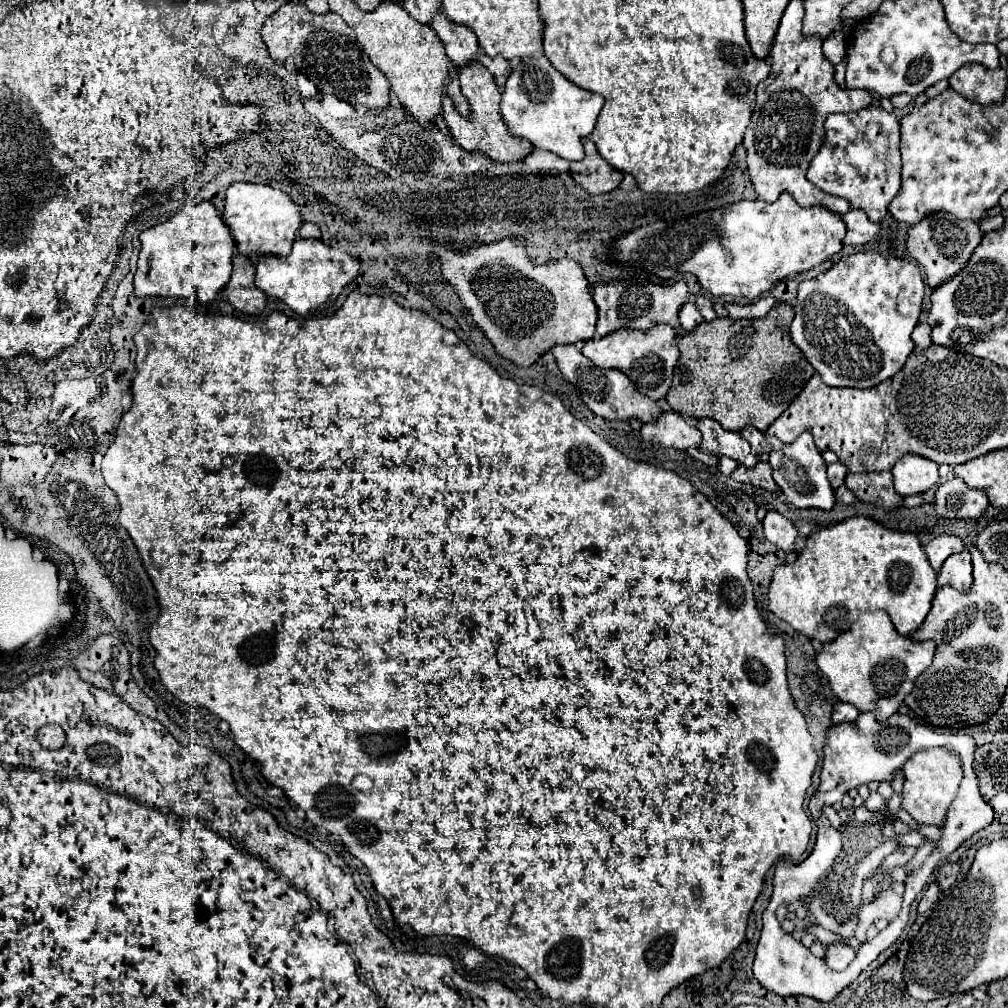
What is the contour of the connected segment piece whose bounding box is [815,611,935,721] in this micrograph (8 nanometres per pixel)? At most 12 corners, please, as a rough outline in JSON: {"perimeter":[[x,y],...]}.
{"perimeter":[[863,613],[815,661],[839,701],[885,721],[933,641]]}

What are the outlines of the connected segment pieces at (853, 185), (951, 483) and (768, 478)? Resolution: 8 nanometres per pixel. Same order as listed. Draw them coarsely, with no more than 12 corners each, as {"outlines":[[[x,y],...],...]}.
{"outlines":[[[835,113],[807,179],[881,221],[899,193],[899,121]],[[961,477],[935,493],[935,511],[947,519],[979,519],[987,495]],[[768,462],[747,469],[738,465],[731,474],[735,481],[769,492],[780,490]]]}

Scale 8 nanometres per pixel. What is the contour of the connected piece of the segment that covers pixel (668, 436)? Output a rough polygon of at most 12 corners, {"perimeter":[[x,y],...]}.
{"perimeter":[[667,411],[641,437],[685,451],[699,447],[695,421]]}

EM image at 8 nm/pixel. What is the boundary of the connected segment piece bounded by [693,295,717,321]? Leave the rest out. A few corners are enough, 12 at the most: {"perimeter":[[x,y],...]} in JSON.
{"perimeter":[[695,295],[705,321],[713,321],[717,317],[713,309],[713,301],[705,295]]}

